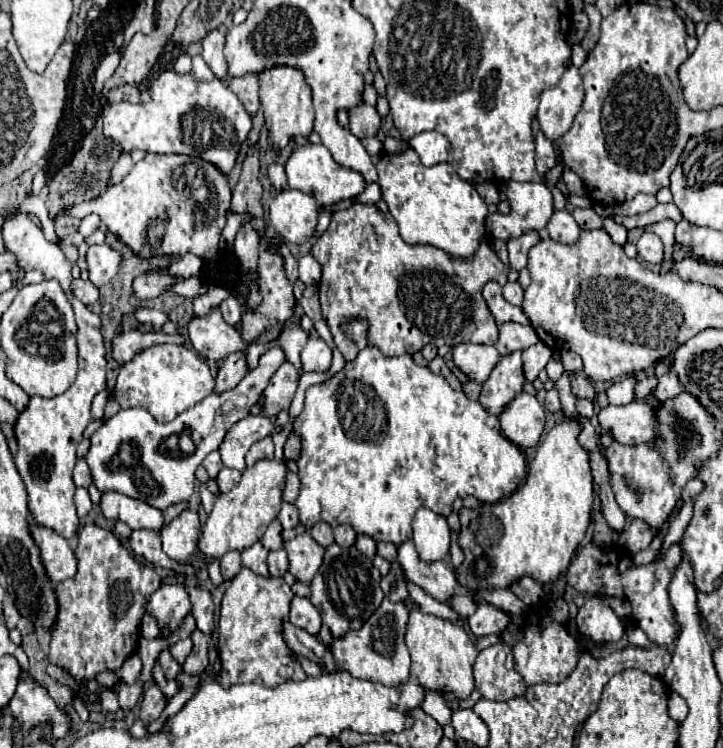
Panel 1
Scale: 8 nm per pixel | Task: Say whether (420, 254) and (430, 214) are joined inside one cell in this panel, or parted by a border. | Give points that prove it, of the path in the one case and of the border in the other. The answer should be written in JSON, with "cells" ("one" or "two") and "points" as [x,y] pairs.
{"cells":"two","points":[[399,227],[400,235],[406,243],[410,245],[432,245],[432,247],[437,247],[449,255]]}

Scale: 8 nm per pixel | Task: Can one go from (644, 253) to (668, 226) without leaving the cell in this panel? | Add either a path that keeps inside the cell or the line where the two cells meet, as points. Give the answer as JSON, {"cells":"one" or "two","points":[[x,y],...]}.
{"cells":"two","points":[[644,231],[651,231],[652,233],[656,233],[656,235],[660,236],[660,239],[663,241],[664,244],[664,261]]}

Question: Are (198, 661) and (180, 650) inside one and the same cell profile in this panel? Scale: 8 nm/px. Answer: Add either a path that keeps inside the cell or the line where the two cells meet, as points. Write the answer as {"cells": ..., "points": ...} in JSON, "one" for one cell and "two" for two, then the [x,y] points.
{"cells":"two","points":[[181,666],[183,665],[183,662],[186,660],[186,657],[188,657],[188,655],[192,652],[193,641],[191,637]]}

